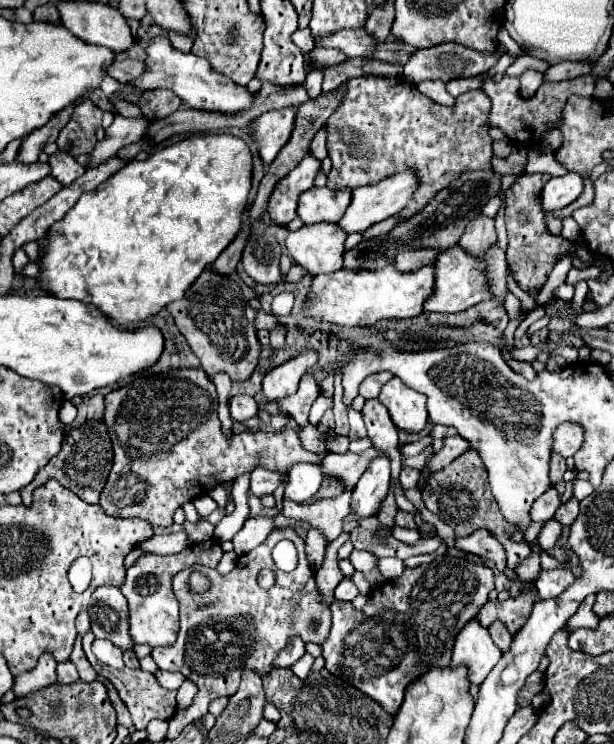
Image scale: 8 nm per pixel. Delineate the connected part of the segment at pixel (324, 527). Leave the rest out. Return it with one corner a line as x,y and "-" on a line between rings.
352,489
342,491
338,497
320,499
312,503
292,503
284,499
282,515
288,519
308,521
312,527
320,529
328,541
332,541
342,533
344,517
350,515
350,501

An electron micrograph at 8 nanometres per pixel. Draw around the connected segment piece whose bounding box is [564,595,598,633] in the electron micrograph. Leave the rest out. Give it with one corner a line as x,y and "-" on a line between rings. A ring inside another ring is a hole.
588,595
588,597
582,601
582,605
578,607
578,611
570,617
570,621
566,623
564,629
566,629
568,633
572,633
572,631
576,631
578,627
586,627
586,629
596,627
596,625
598,625
598,617
596,617
592,605
594,605
594,595

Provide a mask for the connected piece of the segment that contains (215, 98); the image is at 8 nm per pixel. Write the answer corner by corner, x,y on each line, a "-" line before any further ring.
166,37
152,39
152,43
148,47
146,73
144,73
144,77
140,77
140,81
134,81
134,85
140,89
170,89
182,99
184,107
222,113
222,115
244,113
256,101
256,93
250,93
248,87
234,85
232,79
216,73
212,69
212,65
208,65
208,61
204,61
202,57
174,49

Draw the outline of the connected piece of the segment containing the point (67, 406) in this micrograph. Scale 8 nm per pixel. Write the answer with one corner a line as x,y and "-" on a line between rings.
64,401
62,409
60,409
60,421
64,421
64,425
72,425
74,419
76,419
76,415
78,415
76,405
72,401

